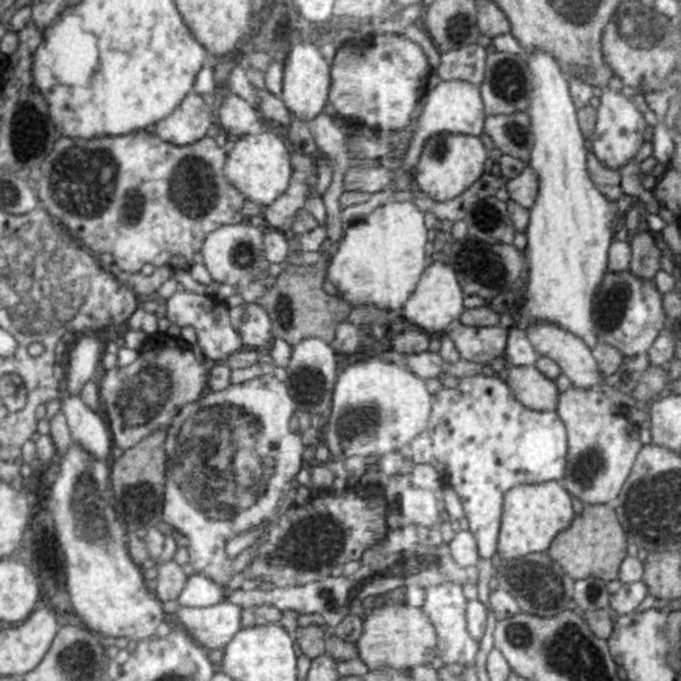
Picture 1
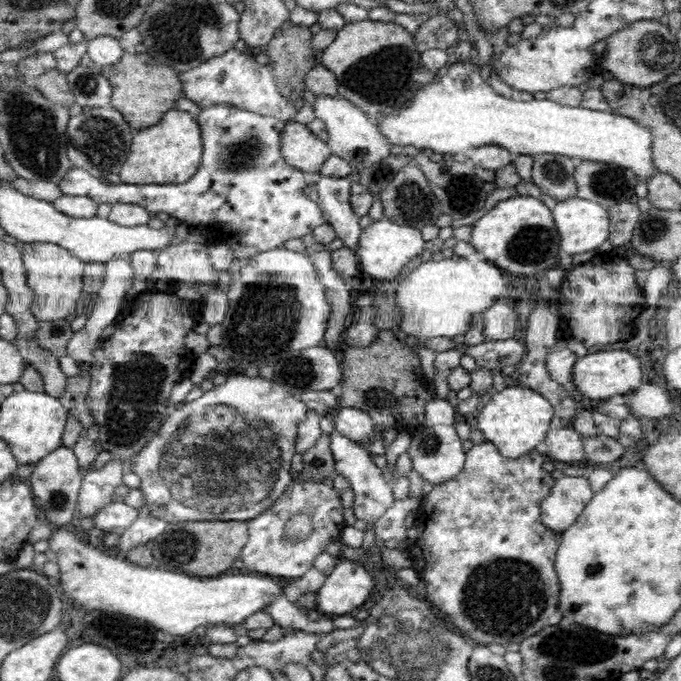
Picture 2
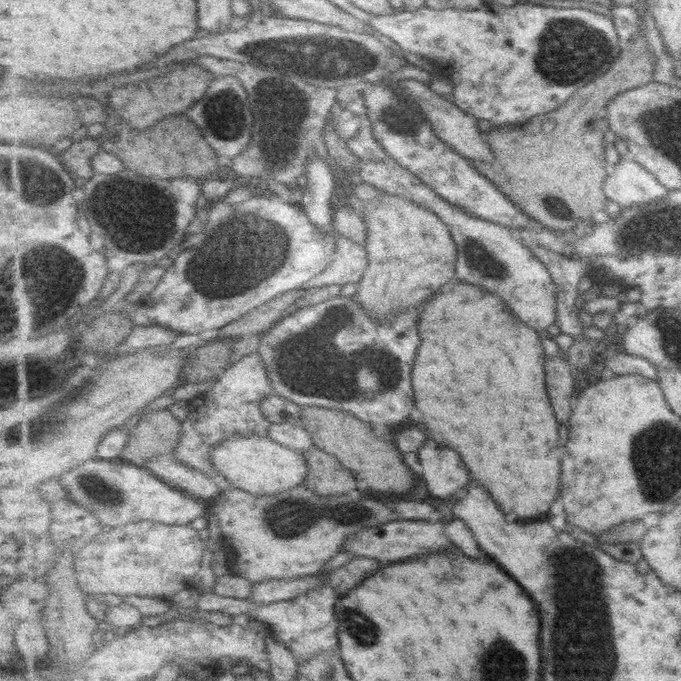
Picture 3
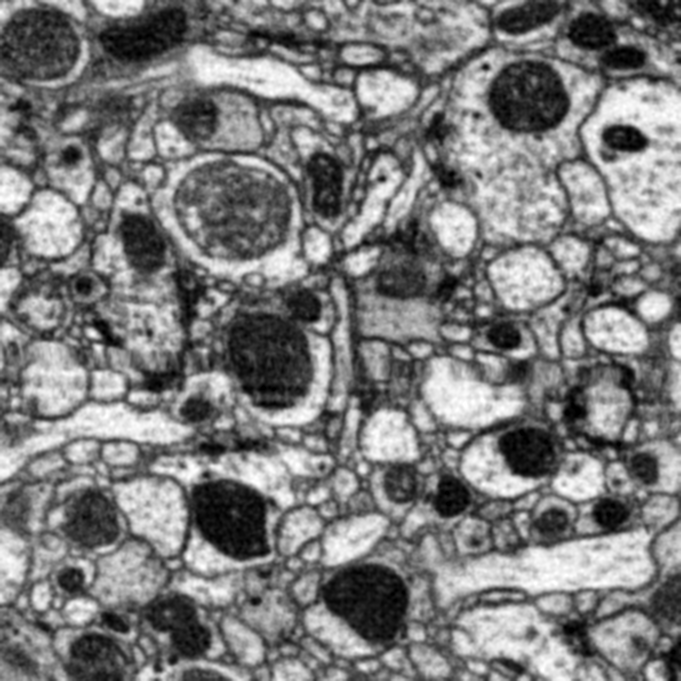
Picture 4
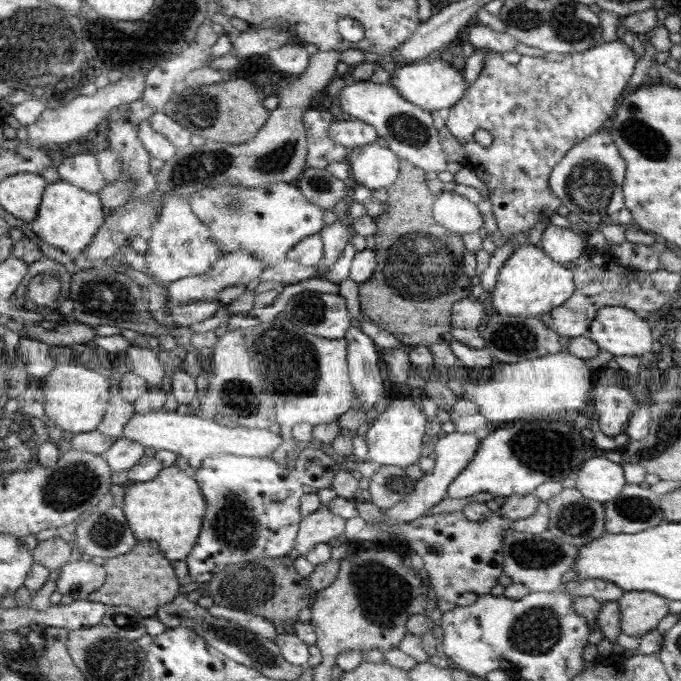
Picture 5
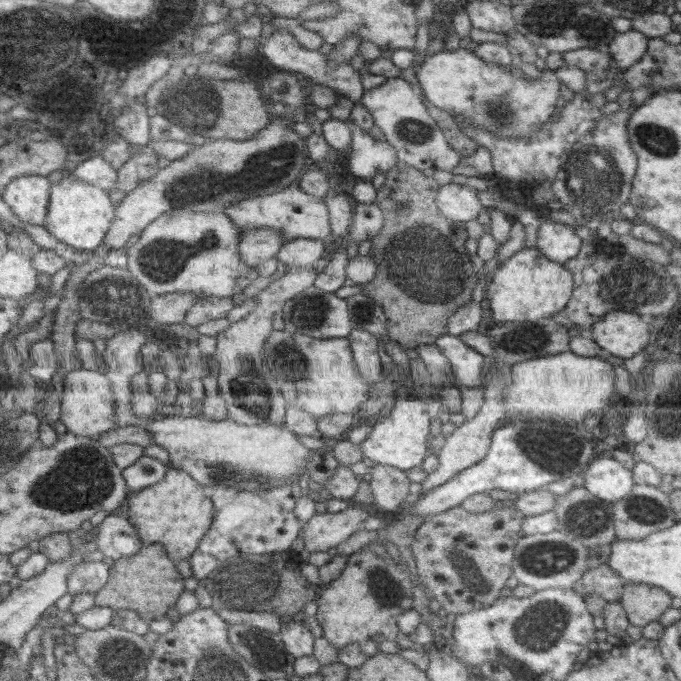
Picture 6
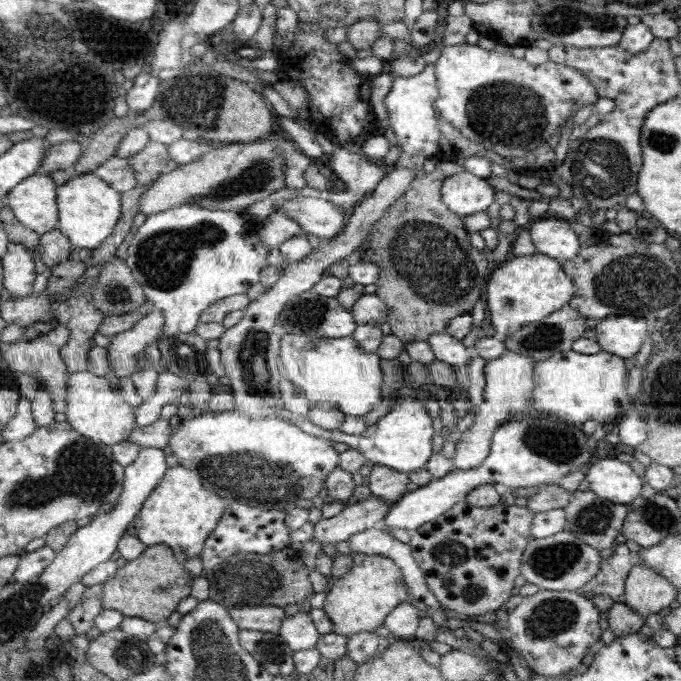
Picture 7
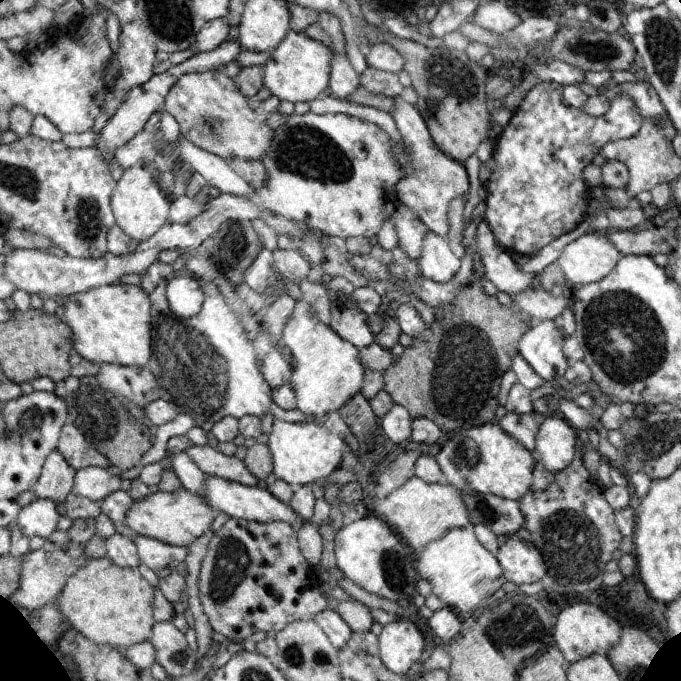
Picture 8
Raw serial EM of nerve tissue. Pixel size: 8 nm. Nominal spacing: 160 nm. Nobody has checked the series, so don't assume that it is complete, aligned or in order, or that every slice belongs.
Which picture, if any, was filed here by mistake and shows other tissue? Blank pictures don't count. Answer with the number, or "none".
3

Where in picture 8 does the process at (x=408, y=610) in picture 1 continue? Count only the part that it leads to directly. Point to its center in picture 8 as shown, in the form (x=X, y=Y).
(x=140, y=211)

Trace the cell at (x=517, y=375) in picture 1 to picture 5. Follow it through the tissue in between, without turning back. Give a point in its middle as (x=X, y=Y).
(x=315, y=530)

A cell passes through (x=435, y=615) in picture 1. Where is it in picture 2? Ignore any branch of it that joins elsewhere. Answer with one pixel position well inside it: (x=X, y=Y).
(x=29, y=219)

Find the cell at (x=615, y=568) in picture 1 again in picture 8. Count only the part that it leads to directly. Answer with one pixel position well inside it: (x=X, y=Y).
(x=30, y=344)

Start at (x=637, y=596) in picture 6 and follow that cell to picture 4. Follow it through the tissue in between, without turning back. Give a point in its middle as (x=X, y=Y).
(x=625, y=642)

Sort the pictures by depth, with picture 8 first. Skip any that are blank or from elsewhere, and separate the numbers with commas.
8, 7, 6, 5, 4, 2, 1

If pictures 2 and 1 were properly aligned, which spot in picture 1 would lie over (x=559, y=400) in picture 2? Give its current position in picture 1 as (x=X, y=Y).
(x=280, y=121)

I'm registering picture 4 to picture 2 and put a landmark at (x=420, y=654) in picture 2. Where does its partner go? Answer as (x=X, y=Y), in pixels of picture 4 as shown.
(x=447, y=35)

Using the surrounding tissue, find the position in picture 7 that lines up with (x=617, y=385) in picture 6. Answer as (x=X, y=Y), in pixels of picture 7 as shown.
(x=617, y=385)

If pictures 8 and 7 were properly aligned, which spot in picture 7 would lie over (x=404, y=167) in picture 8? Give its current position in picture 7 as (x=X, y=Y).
(x=243, y=184)

